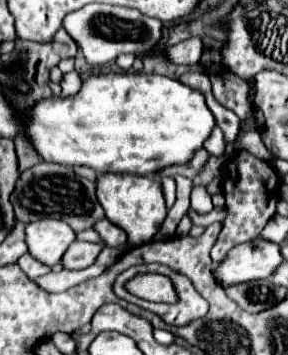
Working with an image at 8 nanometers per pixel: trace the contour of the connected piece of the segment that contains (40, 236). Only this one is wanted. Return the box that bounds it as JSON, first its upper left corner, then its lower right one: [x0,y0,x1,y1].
[26,220,74,266]

